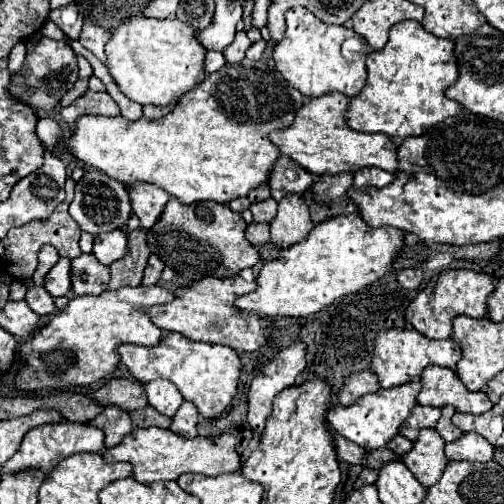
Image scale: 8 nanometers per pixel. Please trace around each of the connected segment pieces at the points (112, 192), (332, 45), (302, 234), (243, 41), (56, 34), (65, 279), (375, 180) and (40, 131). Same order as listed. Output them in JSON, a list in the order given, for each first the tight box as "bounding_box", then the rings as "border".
[{"bounding_box":[69,171,131,233],"border":[[[89,171],[75,185],[75,197],[69,205],[69,215],[77,221],[79,229],[87,231],[87,233],[105,233],[105,231],[119,229],[121,225],[125,225],[125,221],[131,215],[129,193],[127,193],[125,185],[107,177],[105,173]]]},{"bounding_box":[273,7,368,97],"border":[[[299,7],[285,13],[285,37],[273,49],[275,67],[279,73],[305,97],[319,97],[329,91],[339,91],[355,97],[367,79],[365,69],[368,46],[365,40],[343,25],[319,21],[311,11]]]},{"bounding_box":[271,193,313,247],"border":[[[293,193],[283,197],[277,205],[277,215],[271,221],[271,241],[277,247],[289,247],[295,241],[305,239],[313,229],[313,223],[303,197]]]},{"bounding_box":[223,33,251,63],"border":[[[237,33],[237,35],[235,35],[235,41],[223,51],[225,61],[227,61],[227,63],[239,63],[239,61],[245,57],[245,51],[249,49],[249,45],[251,45],[249,37],[247,37],[245,33]]]},{"bounding_box":[40,19,66,41],"border":[[[49,19],[43,24],[40,32],[43,37],[47,37],[57,41],[64,41],[66,39],[66,35],[63,33],[63,31]]]},{"bounding_box":[43,259,71,297],"border":[[[59,259],[59,263],[45,275],[43,287],[53,295],[53,297],[63,297],[69,295],[71,291],[71,259]]]},{"bounding_box":[353,167,393,189],"border":[[[367,167],[367,169],[359,169],[357,173],[355,173],[355,181],[353,181],[353,185],[355,187],[377,187],[377,189],[381,189],[381,187],[385,187],[385,185],[389,185],[391,181],[393,181],[393,173],[387,173],[387,171],[381,171],[381,169],[375,169],[375,167]]]},{"bounding_box":[37,119,63,151],"border":[[[39,119],[39,123],[37,123],[37,135],[39,135],[39,139],[45,143],[45,147],[47,147],[49,151],[53,151],[63,133],[61,133],[61,129],[57,127],[55,121],[51,121],[51,119]]]}]

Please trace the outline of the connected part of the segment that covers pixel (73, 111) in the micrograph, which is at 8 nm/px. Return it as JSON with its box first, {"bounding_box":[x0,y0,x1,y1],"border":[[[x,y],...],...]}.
{"bounding_box":[61,91,119,129],"border":[[[89,91],[85,97],[79,97],[75,103],[61,109],[61,117],[65,119],[69,129],[75,127],[75,121],[81,115],[107,115],[107,117],[111,117],[111,115],[119,115],[119,107],[111,99],[109,93]]]}

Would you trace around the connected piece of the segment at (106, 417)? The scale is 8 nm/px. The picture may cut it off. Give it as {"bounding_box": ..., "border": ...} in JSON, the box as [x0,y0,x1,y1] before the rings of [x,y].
{"bounding_box":[91,405,133,447],"border":[[[107,405],[99,417],[91,421],[91,425],[103,429],[105,433],[105,447],[115,447],[121,443],[121,439],[133,431],[133,421],[127,411],[119,409],[117,405]]]}

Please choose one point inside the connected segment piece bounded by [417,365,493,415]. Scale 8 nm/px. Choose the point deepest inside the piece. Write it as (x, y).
(441, 386)

